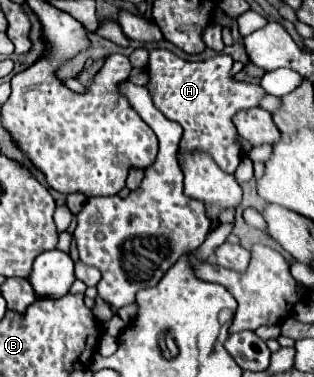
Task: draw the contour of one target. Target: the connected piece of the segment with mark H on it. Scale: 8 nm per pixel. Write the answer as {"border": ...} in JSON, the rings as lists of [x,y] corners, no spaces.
{"border":[[[154,48],[148,54],[148,66],[146,66],[148,70],[146,90],[150,92],[156,108],[168,120],[178,122],[184,128],[178,152],[182,154],[204,152],[228,174],[232,174],[242,160],[238,130],[232,118],[240,110],[260,106],[260,100],[268,96],[260,84],[238,82],[230,74],[232,62],[234,62],[232,56],[224,52],[206,60],[190,62],[166,48]]]}

